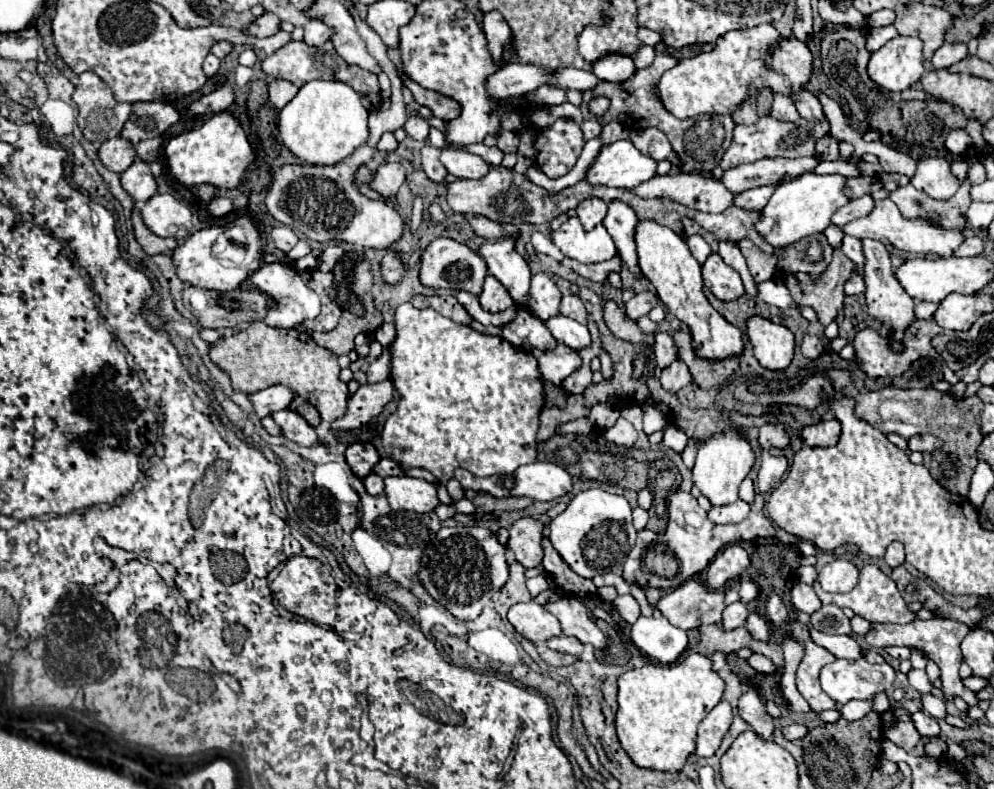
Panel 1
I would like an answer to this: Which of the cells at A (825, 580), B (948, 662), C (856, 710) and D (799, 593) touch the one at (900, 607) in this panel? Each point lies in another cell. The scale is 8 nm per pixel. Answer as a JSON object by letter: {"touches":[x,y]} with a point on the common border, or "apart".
{"A":{"touches":[841,592]},"B":{"touches":[893,623]},"C":"apart","D":{"touches":[816,595]}}

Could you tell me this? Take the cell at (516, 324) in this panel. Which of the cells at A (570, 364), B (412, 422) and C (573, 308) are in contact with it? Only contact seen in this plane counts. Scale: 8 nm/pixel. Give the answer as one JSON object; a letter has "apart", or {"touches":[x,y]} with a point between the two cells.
{"A":{"touches":[550,349]},"B":{"touches":[511,343]},"C":"apart"}

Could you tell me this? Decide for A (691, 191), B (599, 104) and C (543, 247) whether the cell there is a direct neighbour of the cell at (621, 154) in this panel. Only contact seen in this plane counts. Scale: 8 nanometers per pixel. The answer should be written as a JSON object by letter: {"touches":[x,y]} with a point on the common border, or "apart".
{"A":{"touches":[642,182]},"B":"apart","C":"apart"}

